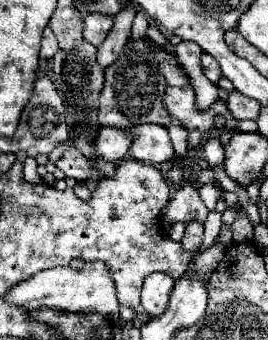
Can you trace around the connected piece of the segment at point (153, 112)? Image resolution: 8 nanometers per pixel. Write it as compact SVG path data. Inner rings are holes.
M147 37L139 39L135 41L133 47L123 49L117 63L105 69L105 85L99 93L99 125L115 129L127 129L139 123L163 125L169 129L177 155L183 157L187 149L187 131L169 117L169 113L163 107L163 95L165 95L165 79L159 73L157 61L153 59L149 41Z

